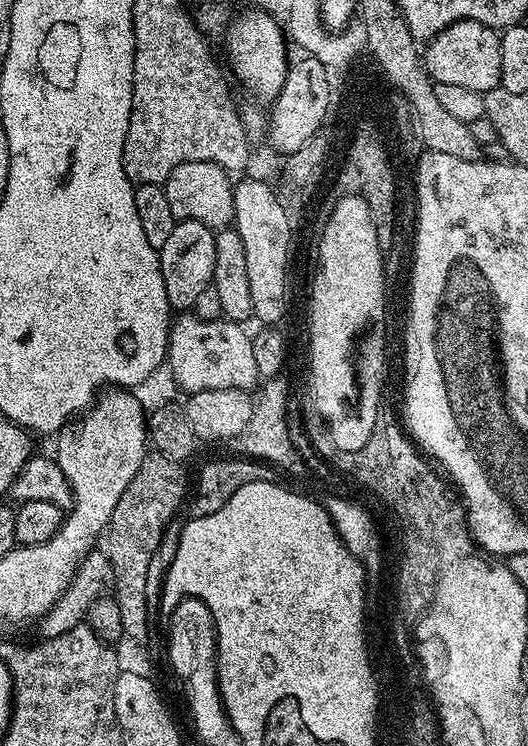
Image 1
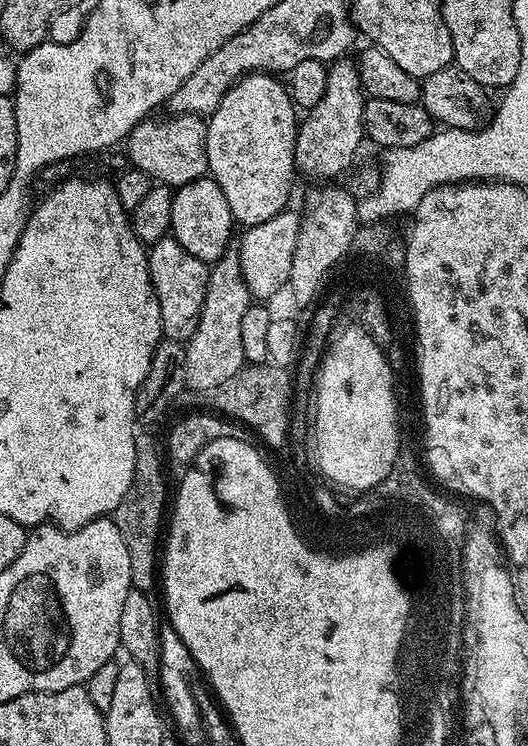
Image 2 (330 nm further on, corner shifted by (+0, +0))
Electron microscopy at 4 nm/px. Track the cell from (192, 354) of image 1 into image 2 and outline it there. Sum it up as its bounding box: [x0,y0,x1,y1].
[147,234,209,342]

